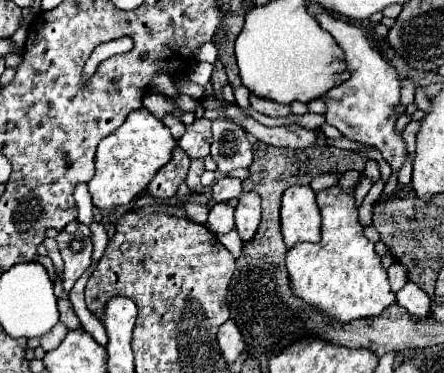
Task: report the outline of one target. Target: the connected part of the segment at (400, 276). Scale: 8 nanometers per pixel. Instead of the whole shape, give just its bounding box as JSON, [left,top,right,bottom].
[388,261,408,293]

